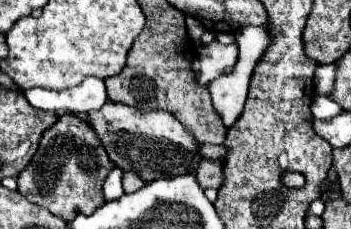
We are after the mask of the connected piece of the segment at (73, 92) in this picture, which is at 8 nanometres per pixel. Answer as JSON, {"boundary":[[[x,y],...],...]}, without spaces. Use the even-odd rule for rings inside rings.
{"boundary":[[[86,77],[80,85],[68,91],[52,91],[52,89],[20,89],[28,103],[44,111],[62,113],[88,113],[100,109],[106,101],[104,81],[98,77]]]}

